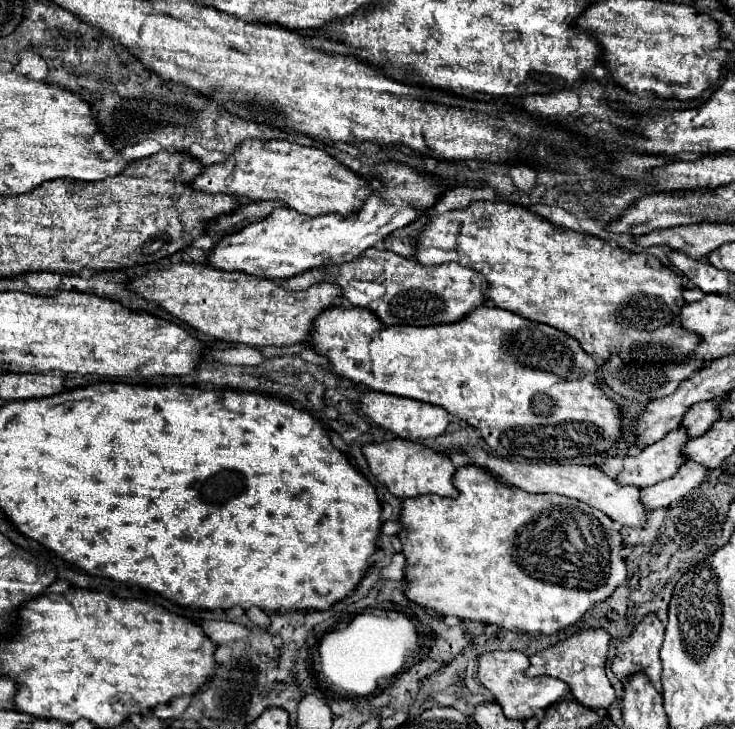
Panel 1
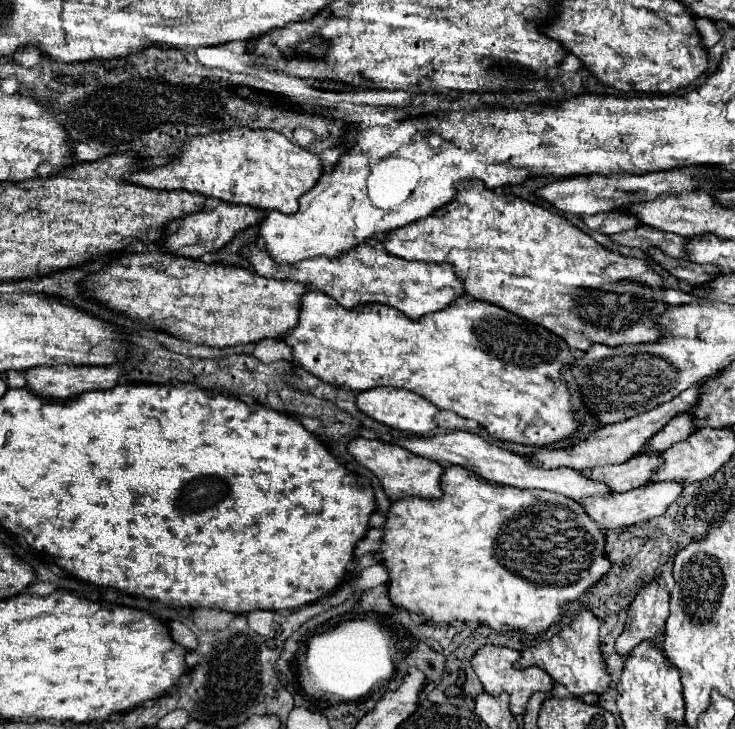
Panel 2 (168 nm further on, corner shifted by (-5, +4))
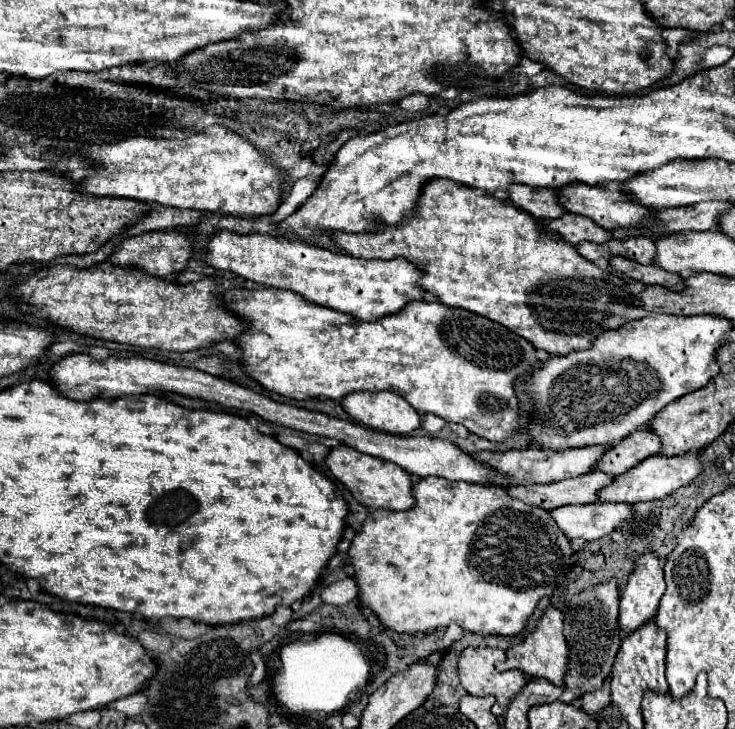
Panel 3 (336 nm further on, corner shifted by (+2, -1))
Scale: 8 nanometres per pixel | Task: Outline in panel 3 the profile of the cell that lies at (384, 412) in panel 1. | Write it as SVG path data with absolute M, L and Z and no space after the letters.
M353 392L341 400L341 406L353 420L379 432L407 436L421 426L421 418L415 412L415 408L407 400L403 400L399 394L393 394L393 392Z

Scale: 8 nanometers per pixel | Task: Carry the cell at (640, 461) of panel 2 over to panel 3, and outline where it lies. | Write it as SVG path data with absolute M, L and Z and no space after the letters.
M587 472L579 478L567 478L553 484L521 484L509 486L507 494L529 506L553 510L567 504L591 504L597 502L597 490L611 484L613 476L605 472Z

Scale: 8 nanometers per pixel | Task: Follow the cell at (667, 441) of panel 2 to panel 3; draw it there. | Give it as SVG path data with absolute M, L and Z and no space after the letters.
M637 430L635 434L629 434L619 444L613 444L599 462L595 462L595 470L603 470L605 474L623 474L629 468L637 466L649 456L659 454L661 440L649 430Z

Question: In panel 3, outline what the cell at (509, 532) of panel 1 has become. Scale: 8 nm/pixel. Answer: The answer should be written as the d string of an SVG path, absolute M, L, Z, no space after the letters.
M437 476L421 478L413 486L415 506L405 512L369 510L363 528L349 548L359 586L359 602L371 610L383 628L399 634L429 632L457 624L481 636L517 636L521 622L533 614L537 602L565 580L565 564L573 554L569 538L555 526L547 510L523 504L499 486L447 482Z

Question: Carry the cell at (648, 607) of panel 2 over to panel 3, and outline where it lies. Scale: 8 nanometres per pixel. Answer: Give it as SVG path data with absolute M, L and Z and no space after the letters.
M645 552L637 556L635 568L629 574L629 582L621 592L619 626L625 630L625 634L653 620L663 592L665 592L665 580L659 554Z

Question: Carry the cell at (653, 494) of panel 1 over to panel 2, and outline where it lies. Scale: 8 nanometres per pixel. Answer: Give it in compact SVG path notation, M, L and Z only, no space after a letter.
M658 481L658 483L648 483L638 489L626 491L626 493L614 493L612 497L588 497L580 501L580 505L586 509L586 513L602 525L602 529L616 529L616 527L630 527L638 525L642 521L648 521L652 517L664 515L664 511L680 497L684 489L682 481Z

